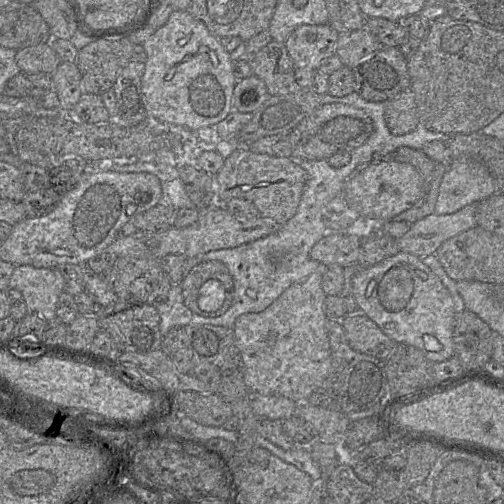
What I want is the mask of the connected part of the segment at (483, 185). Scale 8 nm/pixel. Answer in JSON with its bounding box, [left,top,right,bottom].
[434,158,495,214]

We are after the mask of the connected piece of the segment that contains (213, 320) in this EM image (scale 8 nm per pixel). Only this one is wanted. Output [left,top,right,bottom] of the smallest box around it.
[156,92,449,337]

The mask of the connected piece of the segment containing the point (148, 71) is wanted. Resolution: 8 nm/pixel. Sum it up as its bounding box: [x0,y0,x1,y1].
[141,10,238,130]

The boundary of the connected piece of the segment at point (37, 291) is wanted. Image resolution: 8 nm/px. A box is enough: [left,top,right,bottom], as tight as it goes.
[9,265,66,322]

